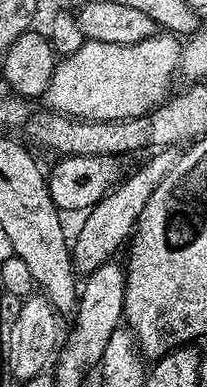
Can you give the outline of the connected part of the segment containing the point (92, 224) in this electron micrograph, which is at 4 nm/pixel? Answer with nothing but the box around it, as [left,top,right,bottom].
[72,148,179,272]

